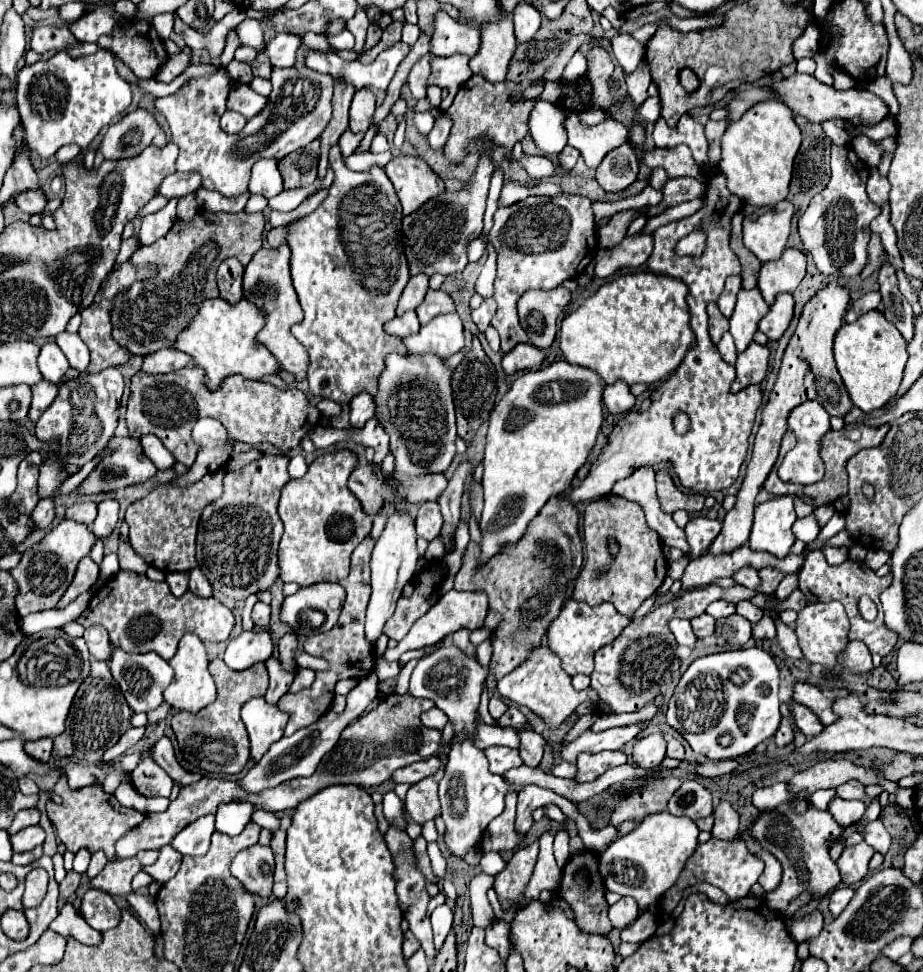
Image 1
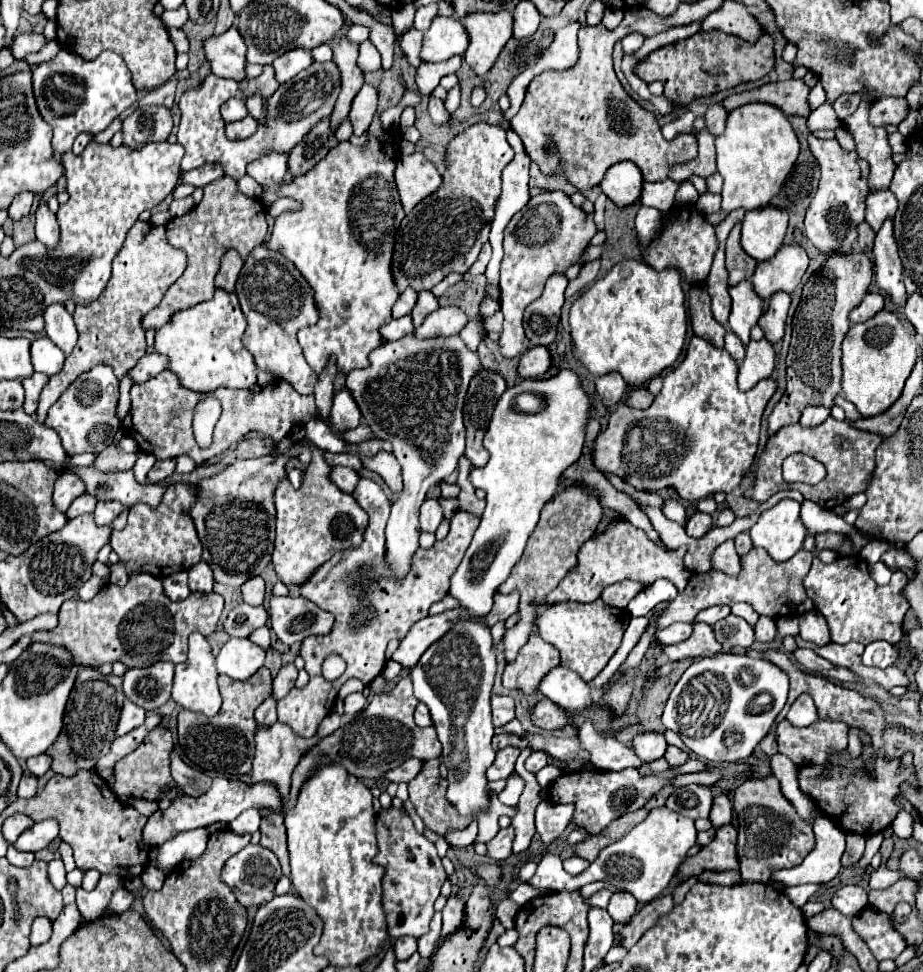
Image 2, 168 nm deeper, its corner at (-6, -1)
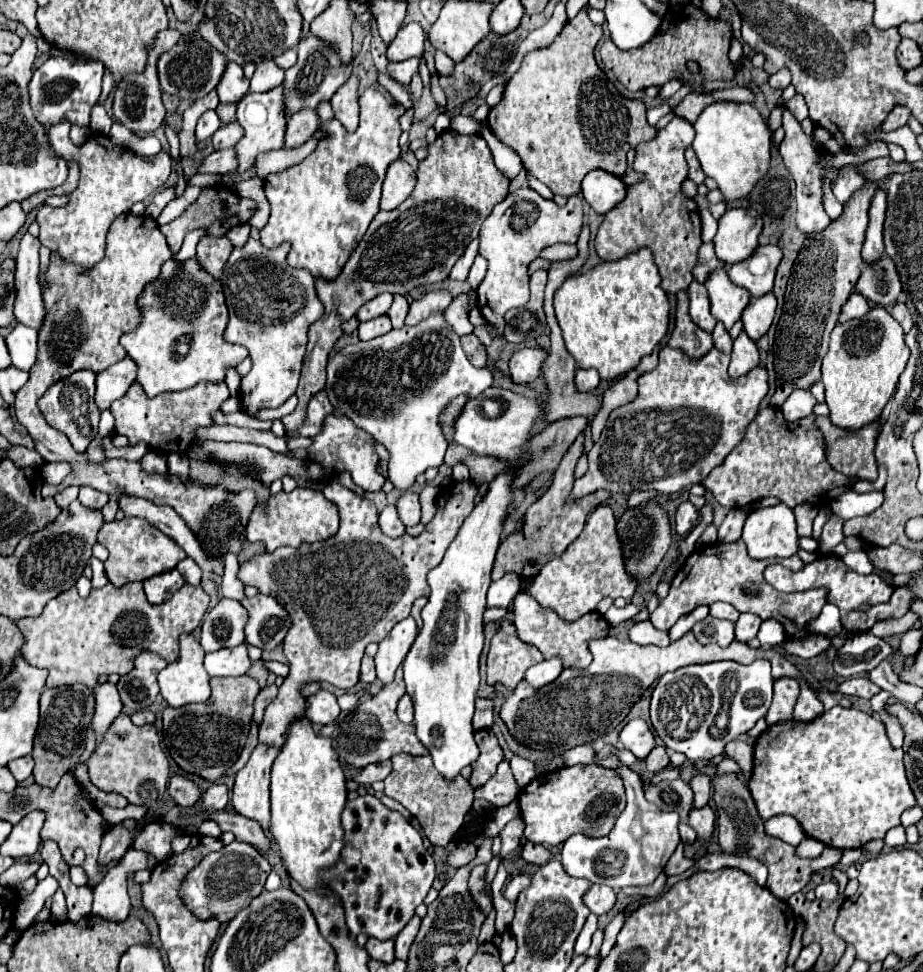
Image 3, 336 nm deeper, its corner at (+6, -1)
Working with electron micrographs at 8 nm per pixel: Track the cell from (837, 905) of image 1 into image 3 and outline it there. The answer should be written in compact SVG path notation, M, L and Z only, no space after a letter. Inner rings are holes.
M824 882L816 886L816 898L818 900L834 900L838 896L838 884L836 882Z

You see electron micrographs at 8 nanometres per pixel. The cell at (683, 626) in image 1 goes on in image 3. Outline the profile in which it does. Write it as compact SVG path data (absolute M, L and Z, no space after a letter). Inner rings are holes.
M650 620L634 624L634 626L628 630L628 638L630 638L634 644L638 644L638 646L648 646L648 644L668 646L668 644L670 644L668 634L662 632L662 630L656 630Z

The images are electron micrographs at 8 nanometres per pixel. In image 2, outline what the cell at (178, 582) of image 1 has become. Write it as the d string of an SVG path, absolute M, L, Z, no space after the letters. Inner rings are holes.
M174 572L166 578L162 578L162 584L164 584L164 594L170 600L184 600L190 594L190 590L188 590L188 572Z

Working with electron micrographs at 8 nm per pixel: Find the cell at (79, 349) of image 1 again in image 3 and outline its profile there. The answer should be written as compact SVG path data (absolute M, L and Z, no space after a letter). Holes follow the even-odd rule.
M24 234L20 242L20 252L16 258L16 302L14 302L14 316L20 324L30 328L40 328L44 320L44 302L38 284L38 248L40 240Z

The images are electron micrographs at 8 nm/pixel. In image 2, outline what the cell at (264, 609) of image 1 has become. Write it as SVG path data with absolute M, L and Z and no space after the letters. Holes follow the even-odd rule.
M238 604L226 618L224 628L230 636L246 638L256 628L264 626L268 622L268 612L264 606L250 606L250 604Z

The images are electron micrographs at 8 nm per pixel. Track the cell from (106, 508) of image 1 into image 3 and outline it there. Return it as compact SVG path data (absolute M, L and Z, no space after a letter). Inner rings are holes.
M82 486L82 488L80 488L80 494L78 494L78 500L80 500L82 504L86 504L88 508L102 508L102 506L108 502L108 494L98 492L98 490L94 490L94 488Z

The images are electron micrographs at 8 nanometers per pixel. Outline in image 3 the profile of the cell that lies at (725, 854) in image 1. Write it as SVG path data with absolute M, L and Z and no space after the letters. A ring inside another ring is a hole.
M710 806L704 808L692 808L690 816L688 816L688 826L692 826L698 832L698 840L706 842L712 832L714 832L714 824L716 824L716 816L712 812Z

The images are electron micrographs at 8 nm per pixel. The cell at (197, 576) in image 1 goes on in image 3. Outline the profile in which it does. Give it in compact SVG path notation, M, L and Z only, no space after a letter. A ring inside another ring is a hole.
M186 558L186 560L182 560L182 562L180 562L176 568L180 570L180 574L184 576L184 580L186 580L188 584L192 584L192 586L198 586L198 584L200 584L202 570L198 568L198 564L196 564L192 558Z

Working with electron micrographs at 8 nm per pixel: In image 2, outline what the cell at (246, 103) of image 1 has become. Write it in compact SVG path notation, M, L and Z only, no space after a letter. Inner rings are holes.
M230 98L228 102L222 104L220 110L222 110L222 118L226 122L236 122L236 120L242 120L244 116L248 116L248 108L242 98Z

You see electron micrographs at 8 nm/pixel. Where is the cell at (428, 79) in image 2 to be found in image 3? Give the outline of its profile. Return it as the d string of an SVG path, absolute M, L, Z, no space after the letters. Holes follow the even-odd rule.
M410 58L410 60L404 60L404 62L390 62L386 66L386 72L390 78L394 78L396 82L408 86L410 84L410 78L412 74L418 72L418 58Z

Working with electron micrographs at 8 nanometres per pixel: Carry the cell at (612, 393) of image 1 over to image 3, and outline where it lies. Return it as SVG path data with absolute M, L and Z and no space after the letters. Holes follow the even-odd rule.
M578 368L576 374L574 374L574 384L576 384L576 388L578 388L580 392L588 392L588 390L598 388L600 376L598 376L596 370L580 370L580 368Z

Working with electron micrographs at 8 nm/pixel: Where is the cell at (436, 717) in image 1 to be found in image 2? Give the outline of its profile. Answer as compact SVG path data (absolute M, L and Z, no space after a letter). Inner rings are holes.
M418 704L416 712L414 712L414 722L418 726L432 726L432 720L430 720L430 712L426 708L426 704Z

